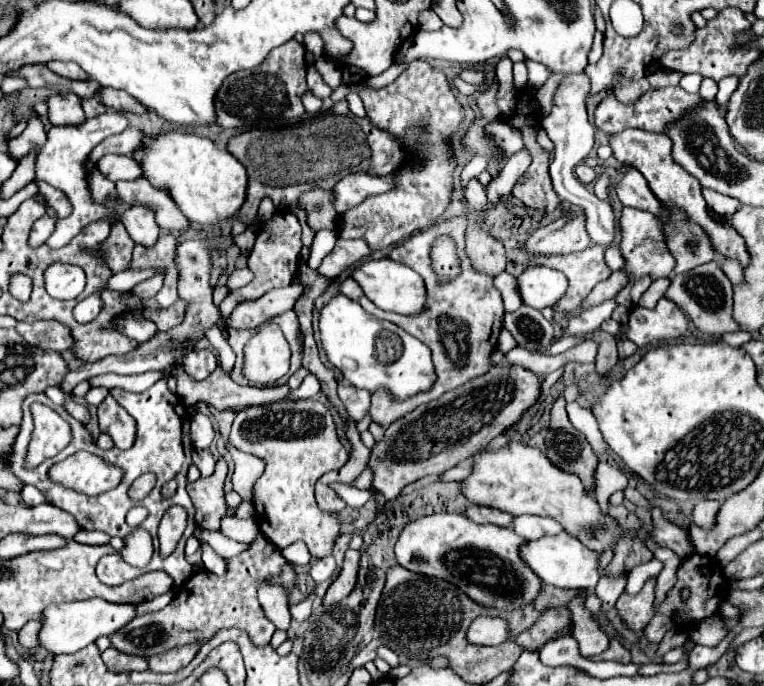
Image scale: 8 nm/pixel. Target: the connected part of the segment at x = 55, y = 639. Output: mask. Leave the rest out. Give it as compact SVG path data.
M86 599L86 601L50 605L44 611L42 629L40 629L40 645L44 645L54 655L76 653L76 651L84 649L86 645L94 643L102 635L106 635L106 637L114 635L118 629L122 629L134 617L136 617L136 605L110 603L104 599Z

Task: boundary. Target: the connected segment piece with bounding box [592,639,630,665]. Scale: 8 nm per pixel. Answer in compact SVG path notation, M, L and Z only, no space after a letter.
M612 639L612 641L610 641L610 647L608 647L604 653L594 655L592 661L618 661L618 663L624 663L624 665L626 665L626 663L630 663L630 651L624 649L624 647L620 645L620 641Z

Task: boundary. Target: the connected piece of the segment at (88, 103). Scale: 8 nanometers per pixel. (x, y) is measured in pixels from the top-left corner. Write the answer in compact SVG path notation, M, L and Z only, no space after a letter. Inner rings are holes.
M96 97L94 99L82 99L82 103L84 103L84 113L86 113L88 119L96 117L96 115L102 115L106 111L106 107L96 101Z

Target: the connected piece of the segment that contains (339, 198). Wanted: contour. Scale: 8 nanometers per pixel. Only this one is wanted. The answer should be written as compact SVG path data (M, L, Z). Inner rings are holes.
M368 173L346 175L334 187L334 209L342 213L362 203L362 199L384 193L388 189L392 189L392 181L388 177L368 177Z

